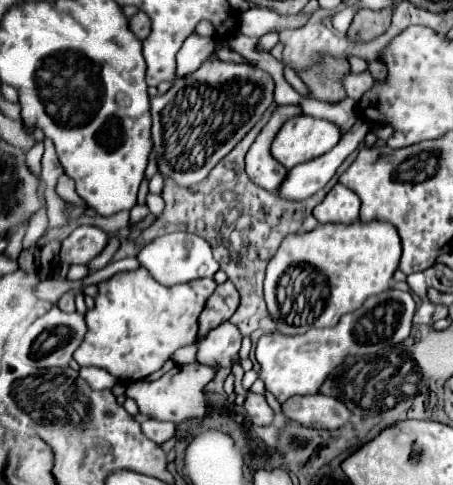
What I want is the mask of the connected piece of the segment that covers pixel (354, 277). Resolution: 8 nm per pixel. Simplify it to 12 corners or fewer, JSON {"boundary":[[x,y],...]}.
{"boundary":[[387,222],[285,238],[265,276],[277,332],[339,324],[391,288]]}

